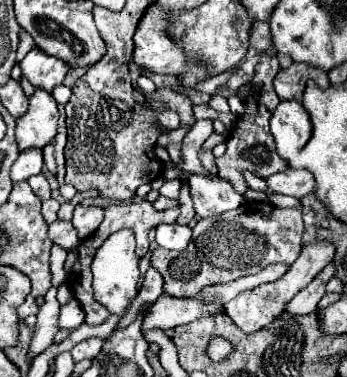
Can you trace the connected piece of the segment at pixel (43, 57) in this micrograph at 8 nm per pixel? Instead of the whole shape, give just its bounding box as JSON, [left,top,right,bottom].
[20,46,68,90]

